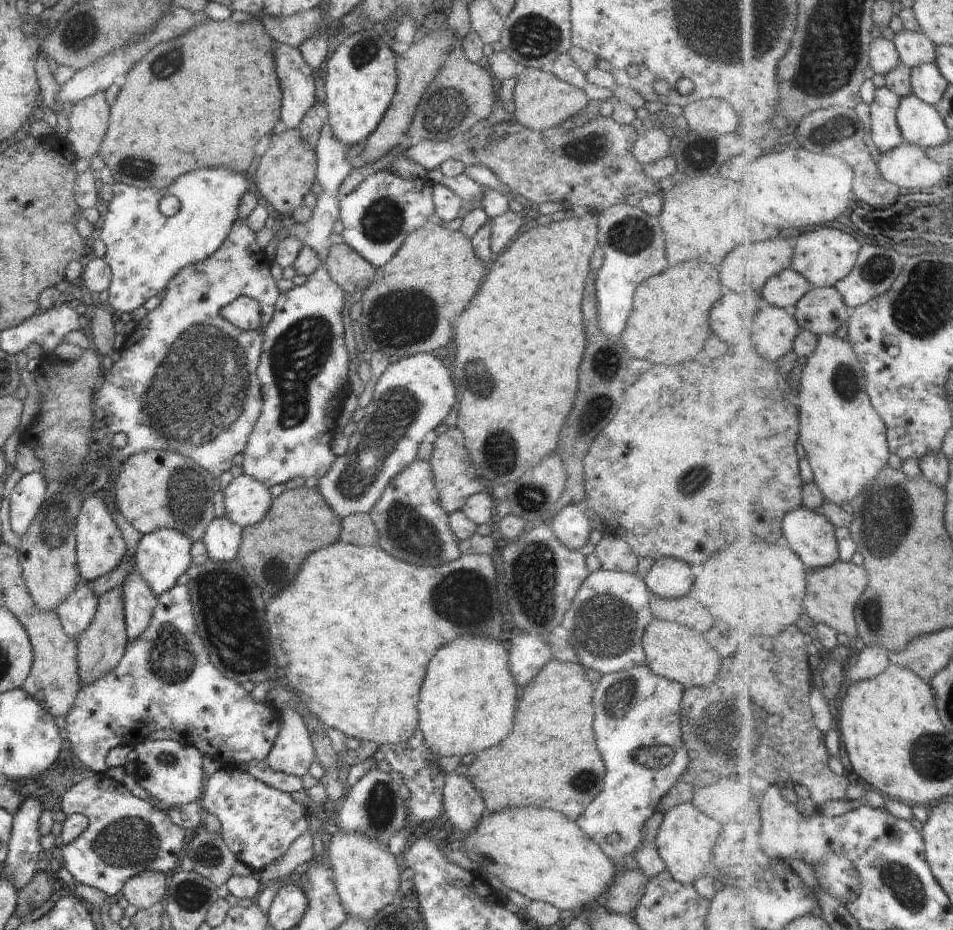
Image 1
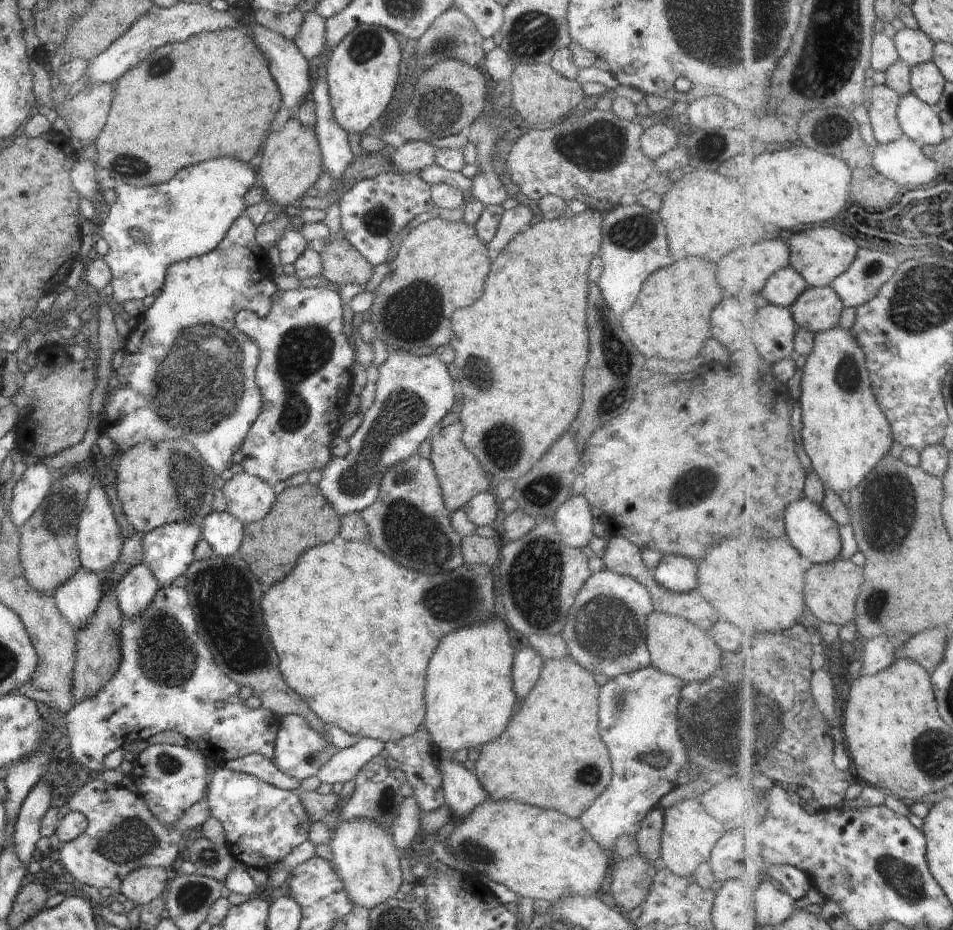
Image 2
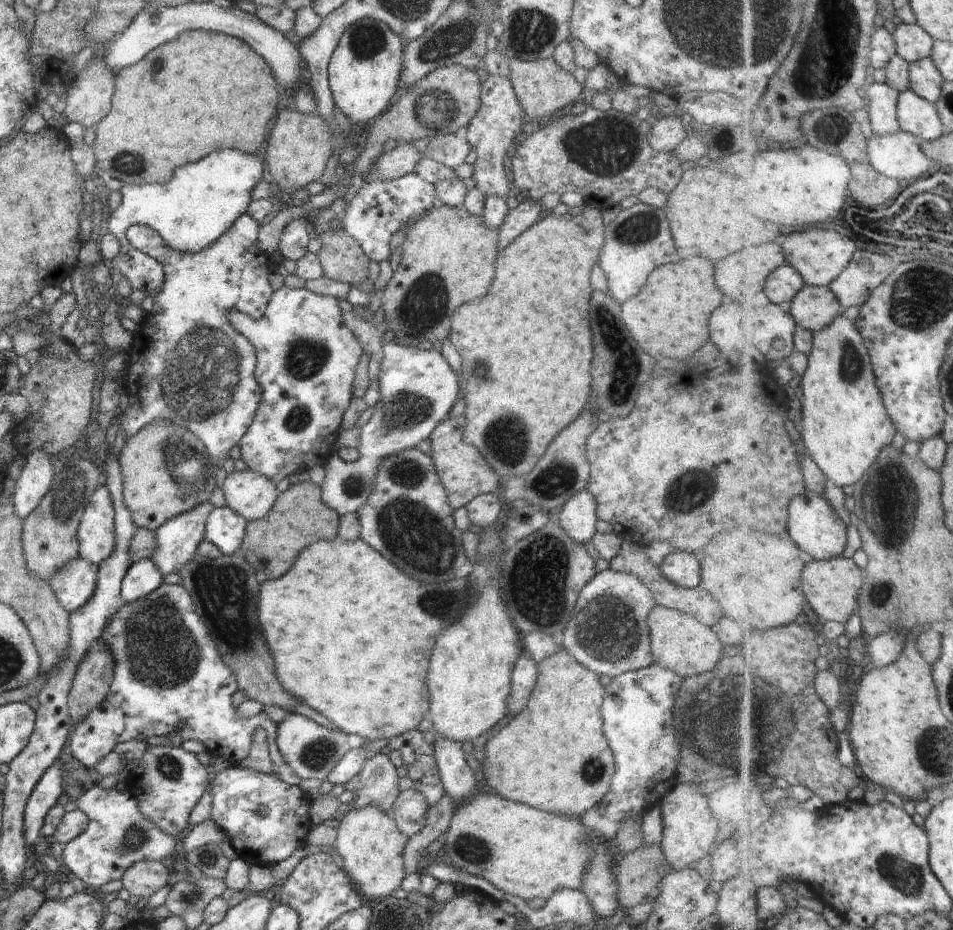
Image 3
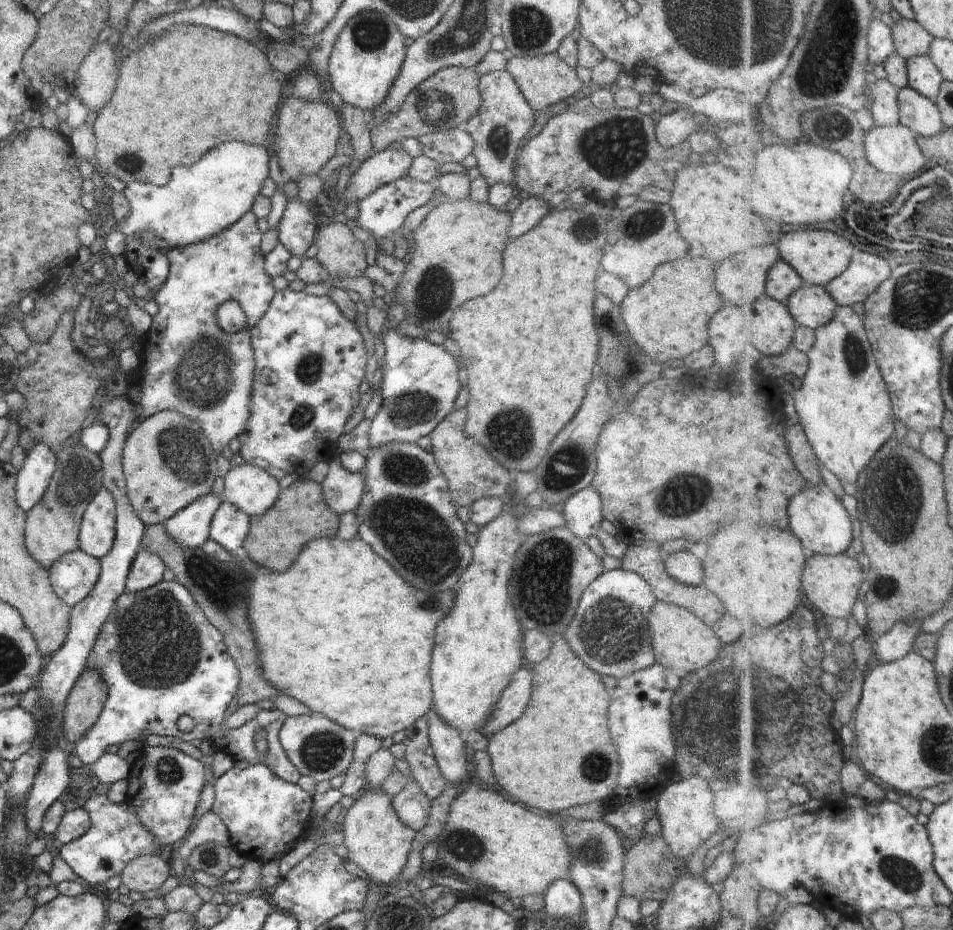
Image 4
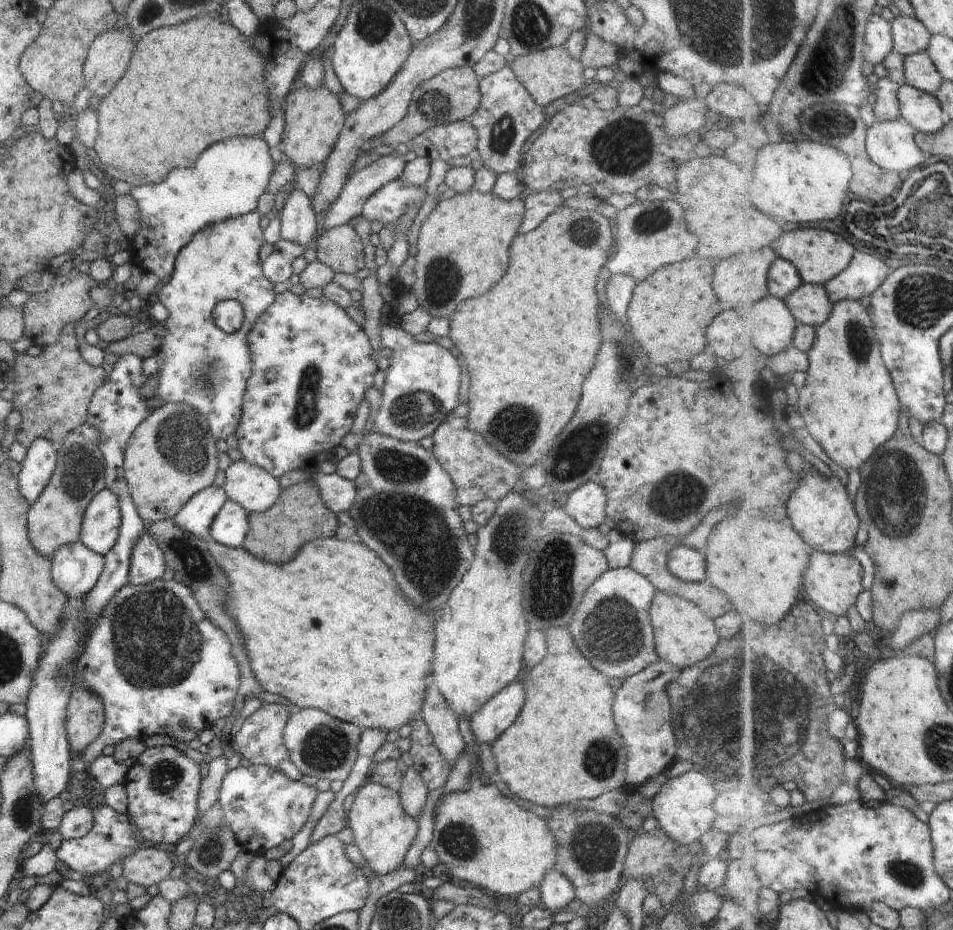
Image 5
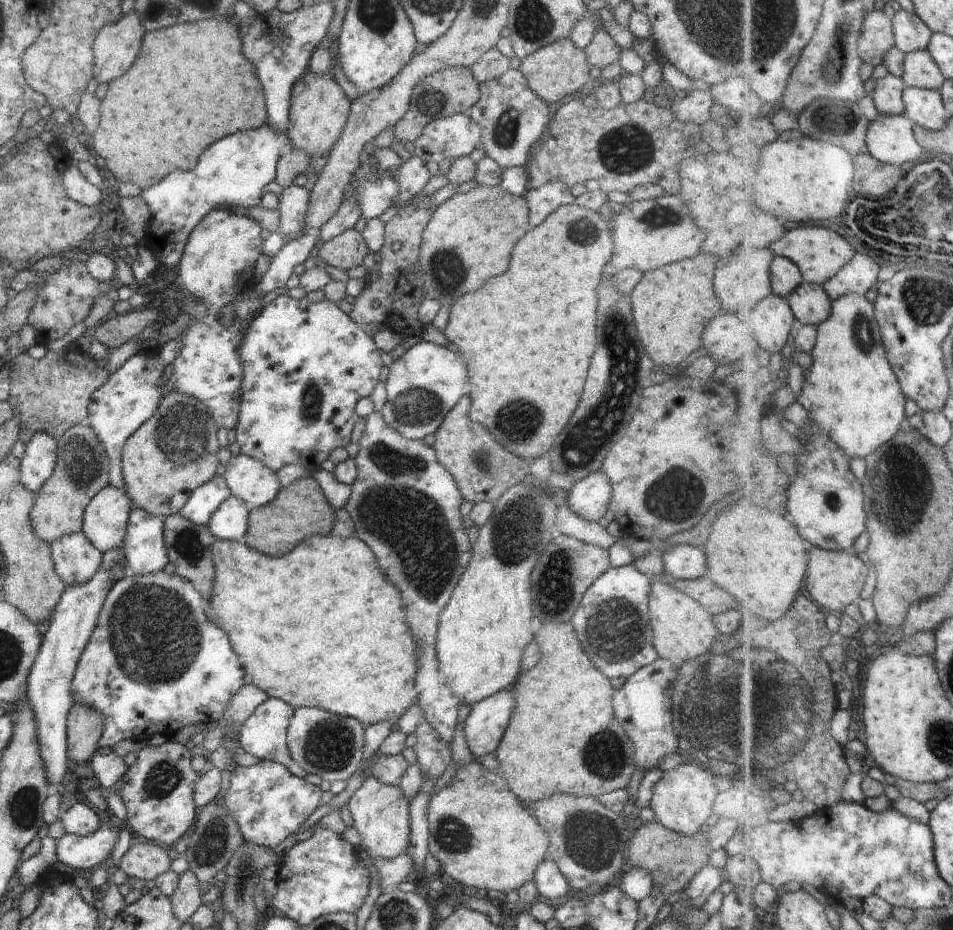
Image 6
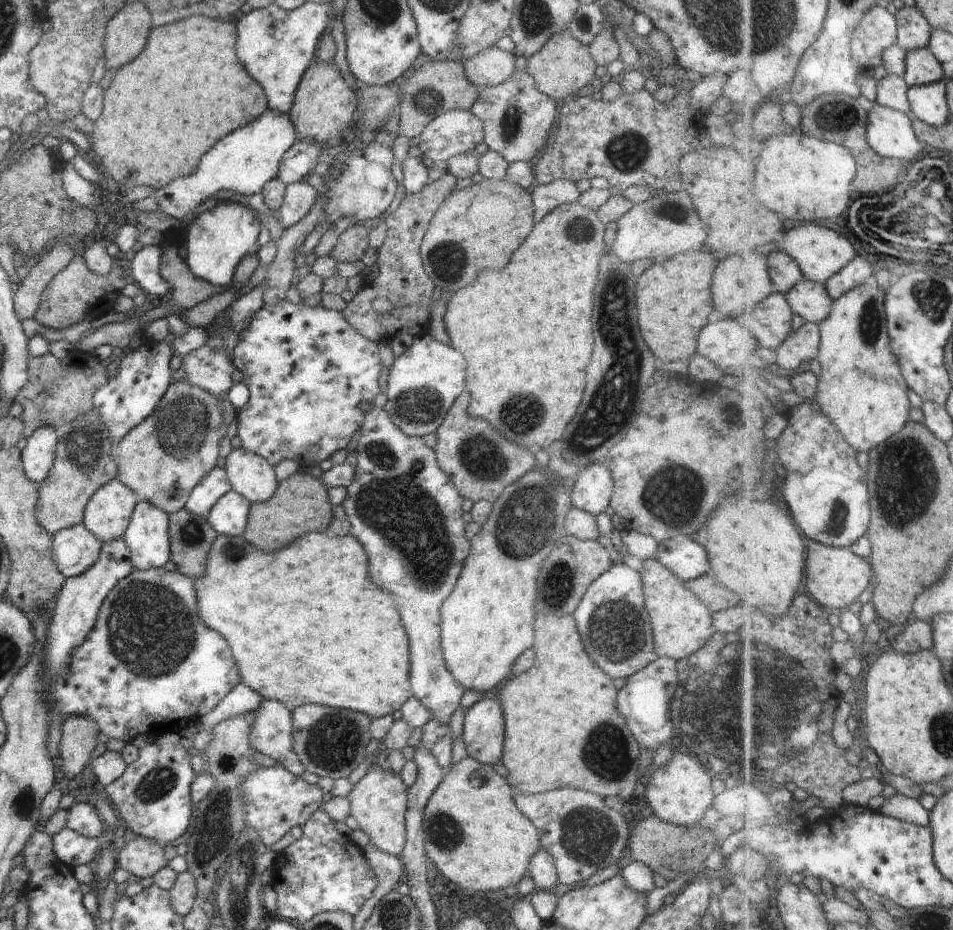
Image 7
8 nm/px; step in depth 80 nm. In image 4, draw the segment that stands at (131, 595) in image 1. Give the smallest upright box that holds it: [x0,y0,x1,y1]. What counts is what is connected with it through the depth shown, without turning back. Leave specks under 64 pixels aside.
[125,548,164,593]

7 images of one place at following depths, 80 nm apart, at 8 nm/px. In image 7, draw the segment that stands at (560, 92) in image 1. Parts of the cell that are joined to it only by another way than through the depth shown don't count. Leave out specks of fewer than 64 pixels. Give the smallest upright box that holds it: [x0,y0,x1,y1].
[526,29,596,102]

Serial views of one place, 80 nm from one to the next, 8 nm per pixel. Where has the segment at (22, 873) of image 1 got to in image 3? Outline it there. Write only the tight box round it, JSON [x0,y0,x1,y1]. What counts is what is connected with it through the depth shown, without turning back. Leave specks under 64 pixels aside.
[24,760,66,847]

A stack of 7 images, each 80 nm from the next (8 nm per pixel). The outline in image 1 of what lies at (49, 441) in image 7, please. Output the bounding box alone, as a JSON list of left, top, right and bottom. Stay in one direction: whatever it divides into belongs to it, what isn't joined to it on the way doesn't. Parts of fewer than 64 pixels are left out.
[9,471,47,537]

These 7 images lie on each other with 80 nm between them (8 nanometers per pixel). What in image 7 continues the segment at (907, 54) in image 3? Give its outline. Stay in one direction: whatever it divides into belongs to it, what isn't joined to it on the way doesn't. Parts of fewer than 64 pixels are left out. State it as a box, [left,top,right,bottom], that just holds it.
[896,6,934,50]

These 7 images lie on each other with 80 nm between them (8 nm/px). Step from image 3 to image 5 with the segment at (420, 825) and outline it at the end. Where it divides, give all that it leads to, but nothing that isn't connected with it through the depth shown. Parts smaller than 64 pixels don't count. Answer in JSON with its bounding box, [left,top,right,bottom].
[398,766,429,820]

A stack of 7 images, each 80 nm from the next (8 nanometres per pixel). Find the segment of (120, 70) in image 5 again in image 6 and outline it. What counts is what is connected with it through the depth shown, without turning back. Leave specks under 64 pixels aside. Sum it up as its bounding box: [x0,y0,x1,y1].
[93,9,144,84]

